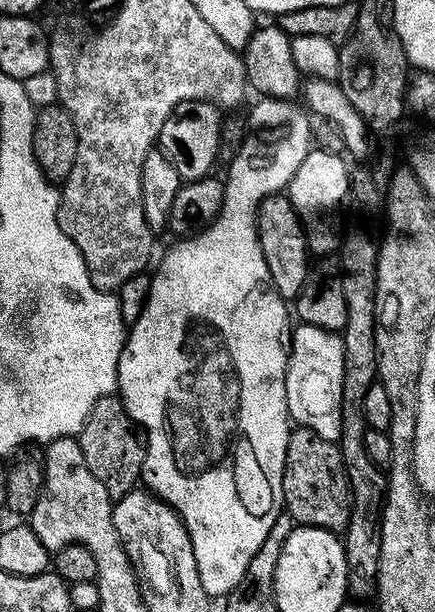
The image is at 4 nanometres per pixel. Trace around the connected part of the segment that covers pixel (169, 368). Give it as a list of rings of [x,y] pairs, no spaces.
[[[262,97],[258,102],[258,106],[247,114],[245,143],[234,154],[232,162],[228,163],[229,178],[224,179],[225,199],[221,205],[221,211],[217,213],[217,219],[209,223],[204,230],[177,240],[177,243],[166,252],[165,259],[161,262],[161,271],[157,275],[155,273],[152,275],[147,304],[139,320],[135,320],[128,327],[125,347],[117,365],[117,390],[121,403],[127,408],[129,417],[147,435],[145,467],[141,470],[144,485],[158,498],[172,506],[185,521],[191,548],[195,552],[195,564],[199,568],[199,580],[203,580],[203,588],[211,596],[217,596],[217,594],[228,596],[235,588],[235,584],[243,580],[243,572],[247,572],[247,564],[251,564],[251,556],[259,552],[259,544],[267,540],[267,532],[271,532],[271,524],[275,524],[275,520],[283,512],[283,468],[291,429],[285,387],[285,369],[289,363],[291,341],[291,325],[289,326],[291,310],[272,282],[272,274],[268,270],[263,248],[260,247],[257,209],[260,208],[265,197],[281,194],[288,187],[291,176],[295,176],[295,168],[299,168],[299,164],[303,164],[303,160],[309,154],[311,149],[310,115],[300,105],[297,107],[297,102],[293,100]]]

